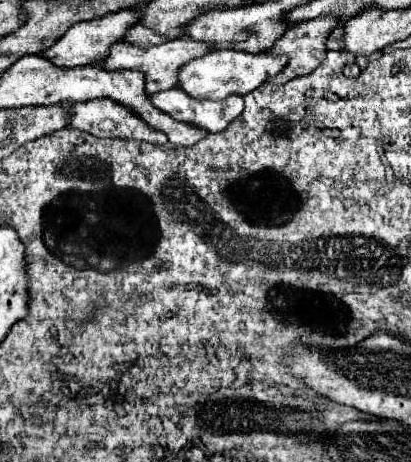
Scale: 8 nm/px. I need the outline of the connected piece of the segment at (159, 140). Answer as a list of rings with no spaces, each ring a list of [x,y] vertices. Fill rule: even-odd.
[[[107,99],[91,103],[75,103],[69,109],[67,127],[87,131],[95,137],[119,137],[119,139],[137,139],[153,145],[165,145],[167,137],[161,131],[155,131],[143,123],[131,109],[119,107]]]

